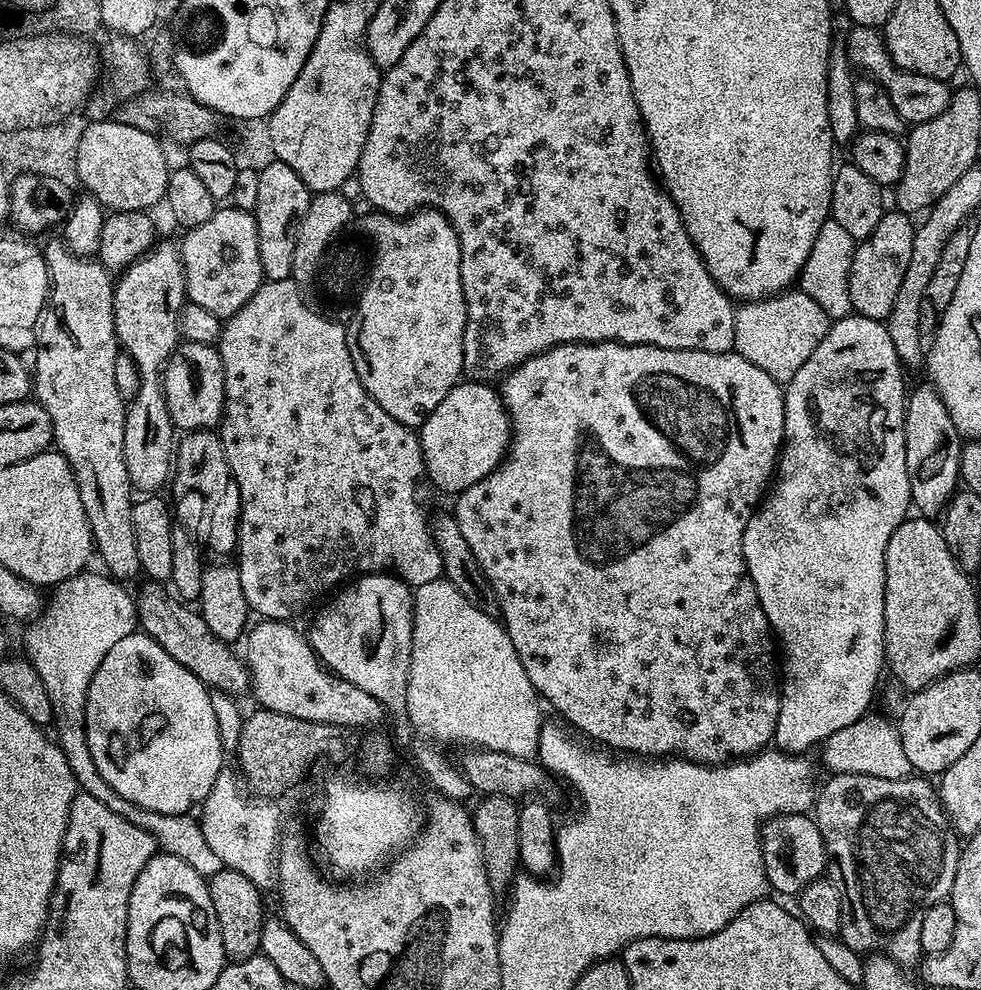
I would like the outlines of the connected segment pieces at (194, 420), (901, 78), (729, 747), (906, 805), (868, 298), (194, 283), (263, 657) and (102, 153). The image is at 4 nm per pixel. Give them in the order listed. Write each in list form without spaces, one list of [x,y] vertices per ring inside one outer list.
[[[181,342],[162,373],[164,401],[173,425],[180,430],[212,430],[224,414],[224,375],[219,351],[210,344]]]
[[[855,26],[849,27],[849,29],[848,40],[846,39],[848,61],[852,63],[853,69],[865,68],[868,71],[865,73],[883,86],[890,102],[894,102],[894,110],[898,110],[905,125],[930,122],[930,118],[938,118],[938,114],[942,114],[942,110],[946,110],[946,106],[952,100],[953,89],[945,81],[938,78],[926,78],[926,74],[914,74],[897,68],[893,64],[887,48],[879,43],[876,43],[877,45],[868,44],[869,29]]]
[[[615,342],[560,344],[557,348],[548,348],[540,355],[530,356],[526,362],[513,368],[503,377],[502,383],[504,385],[499,385],[498,391],[504,402],[504,408],[508,411],[508,418],[512,421],[512,438],[508,451],[501,460],[499,468],[494,469],[486,478],[482,478],[482,482],[470,486],[465,492],[461,492],[455,497],[454,515],[458,522],[458,530],[462,530],[462,538],[466,538],[470,550],[474,550],[474,558],[478,558],[478,566],[482,566],[482,570],[498,598],[504,629],[514,642],[514,650],[518,650],[518,658],[522,662],[522,670],[526,670],[526,678],[530,678],[537,693],[545,701],[548,699],[552,703],[553,710],[561,712],[565,716],[563,719],[577,733],[585,732],[585,734],[580,734],[585,737],[593,736],[593,738],[588,738],[624,754],[639,754],[644,758],[683,758],[695,760],[697,764],[727,764],[733,760],[754,756],[757,752],[767,749],[773,743],[776,735],[776,723],[780,709],[781,681],[778,679],[778,644],[774,639],[772,627],[768,625],[766,614],[758,602],[754,582],[748,576],[750,564],[749,561],[744,561],[746,545],[742,542],[742,534],[746,530],[746,522],[750,522],[752,513],[756,511],[760,501],[769,491],[770,481],[778,467],[780,449],[784,443],[784,388],[782,384],[766,374],[765,370],[759,369],[746,358],[739,356],[736,351],[674,350],[649,344],[617,344]]]
[[[841,772],[829,775],[829,780],[819,789],[814,805],[814,819],[818,830],[822,834],[822,840],[828,851],[831,871],[836,871],[835,879],[840,885],[840,897],[842,898],[842,926],[838,933],[840,939],[850,946],[850,950],[861,954],[879,954],[888,956],[894,962],[905,966],[911,966],[916,959],[922,956],[922,920],[926,918],[926,912],[936,904],[945,903],[951,897],[954,886],[954,874],[958,874],[958,862],[962,851],[958,833],[948,822],[948,816],[944,813],[944,807],[940,804],[940,798],[935,787],[927,784],[924,778],[909,778],[907,780],[895,780],[894,778],[874,778],[870,774],[842,774]]]
[[[888,210],[878,226],[874,226],[874,232],[857,243],[848,279],[850,302],[855,315],[887,321],[894,298],[898,295],[898,286],[902,286],[902,278],[906,278],[906,266],[910,262],[910,250],[914,250],[915,233],[916,224],[909,213]]]
[[[220,206],[202,226],[187,229],[183,235],[184,241],[179,241],[178,247],[187,299],[221,318],[242,310],[266,280],[258,254],[255,215],[231,206]]]
[[[261,619],[256,623],[251,625],[246,636],[246,663],[250,673],[250,692],[256,695],[255,703],[259,707],[278,714],[290,714],[290,718],[302,718],[306,722],[337,724],[353,730],[372,728],[383,722],[385,704],[354,686],[353,682],[344,681],[329,671],[316,656],[303,631],[300,633],[283,620]]]
[[[93,119],[85,127],[78,142],[76,179],[87,195],[95,198],[106,210],[113,212],[143,212],[152,210],[168,194],[170,163],[164,157],[151,131],[123,125],[122,122]]]

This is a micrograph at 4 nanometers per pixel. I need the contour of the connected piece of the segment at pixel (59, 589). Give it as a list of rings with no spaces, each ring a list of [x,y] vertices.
[[[85,570],[78,576],[71,576],[69,580],[63,580],[55,585],[52,601],[43,605],[39,616],[35,617],[27,625],[28,633],[24,636],[24,644],[28,647],[26,659],[32,663],[34,670],[38,672],[42,682],[45,683],[46,694],[53,708],[53,721],[55,739],[58,741],[62,754],[70,766],[70,770],[76,779],[76,786],[80,792],[90,794],[90,798],[98,798],[102,806],[110,806],[119,809],[122,801],[120,795],[98,774],[98,766],[94,766],[94,754],[90,754],[90,746],[86,738],[86,694],[90,690],[90,678],[102,666],[102,658],[106,658],[106,653],[121,638],[126,638],[132,632],[137,631],[138,617],[136,614],[136,601],[133,593],[128,593],[123,583],[119,580],[113,580],[107,574]]]

